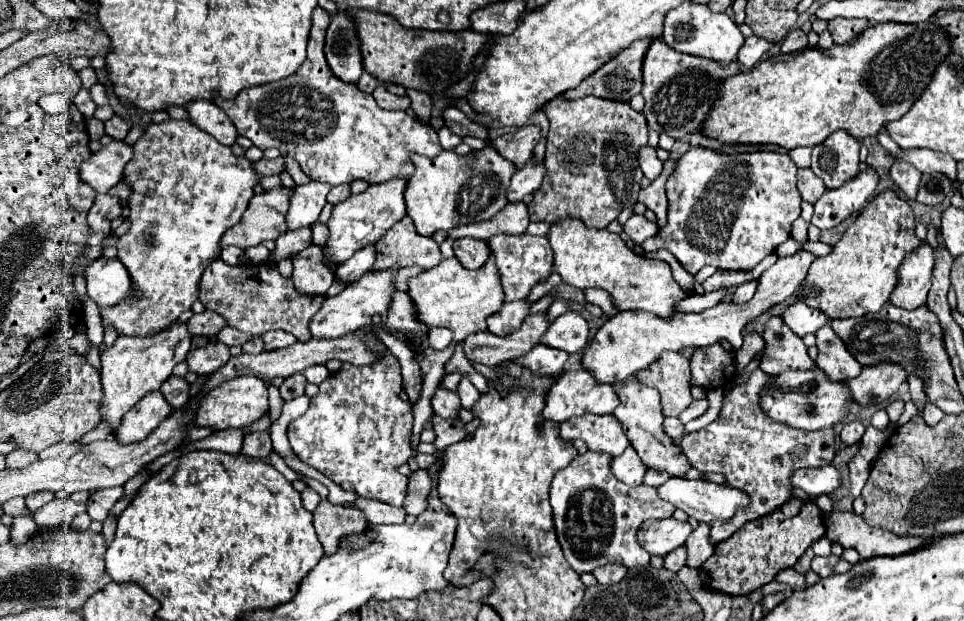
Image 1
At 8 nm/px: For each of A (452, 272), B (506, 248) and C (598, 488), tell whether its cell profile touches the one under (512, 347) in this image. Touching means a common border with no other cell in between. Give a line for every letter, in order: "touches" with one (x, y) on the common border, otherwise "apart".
A: touches (474, 333)
B: apart
C: apart

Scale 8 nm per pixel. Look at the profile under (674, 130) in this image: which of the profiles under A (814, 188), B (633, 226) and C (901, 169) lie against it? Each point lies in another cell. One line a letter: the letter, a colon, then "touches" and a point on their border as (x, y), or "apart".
A: apart
B: apart
C: apart

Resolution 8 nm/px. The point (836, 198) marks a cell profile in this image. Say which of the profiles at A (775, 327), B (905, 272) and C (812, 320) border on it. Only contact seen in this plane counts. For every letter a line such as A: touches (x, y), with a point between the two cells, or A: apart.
A: apart
B: apart
C: apart

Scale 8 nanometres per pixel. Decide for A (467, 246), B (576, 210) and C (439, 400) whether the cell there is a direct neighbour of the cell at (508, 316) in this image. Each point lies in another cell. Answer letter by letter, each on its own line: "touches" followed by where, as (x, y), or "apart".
A: apart
B: apart
C: apart

